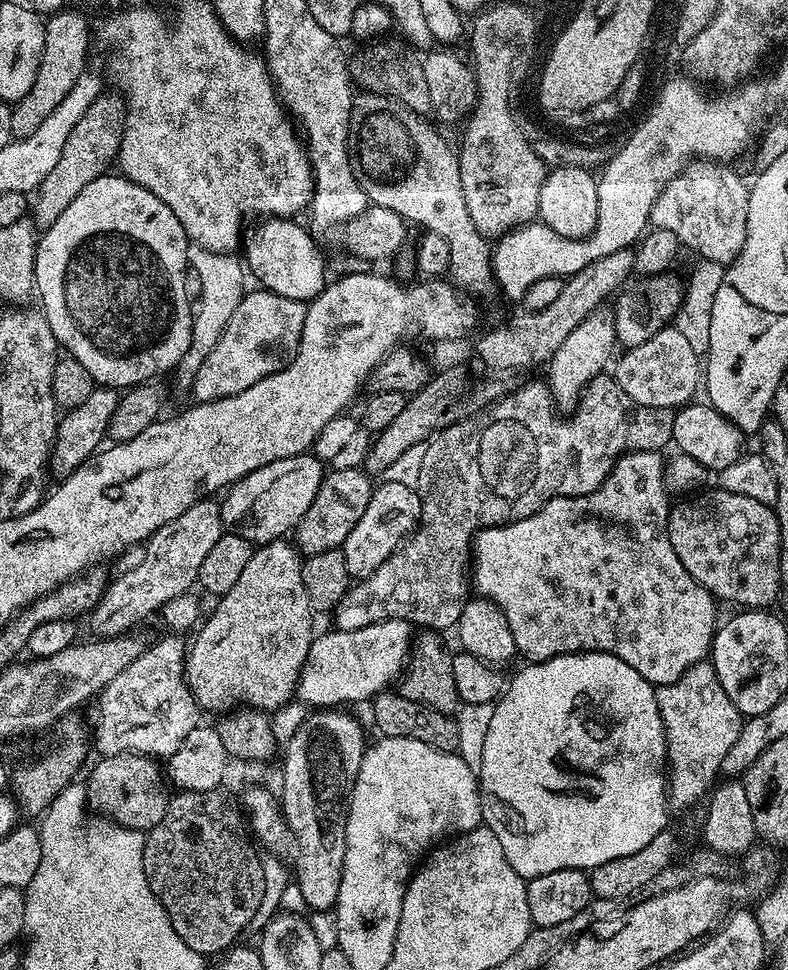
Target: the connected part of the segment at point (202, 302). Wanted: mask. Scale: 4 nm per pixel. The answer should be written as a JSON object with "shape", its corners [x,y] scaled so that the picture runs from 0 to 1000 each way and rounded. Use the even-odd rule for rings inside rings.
{"shape":[[[244,249],[237,256],[237,268],[245,284],[255,288],[256,299],[246,313],[241,357],[237,358],[236,364],[221,380],[221,389],[223,388],[225,394],[234,399],[234,402],[242,401],[256,373],[261,373],[263,365],[266,365],[272,357],[277,355],[288,332],[297,324],[297,320],[302,318],[302,312],[306,311],[312,300],[312,294],[310,294],[312,278],[301,263],[269,259],[255,252]]]}

